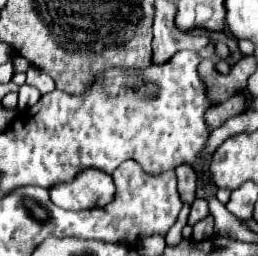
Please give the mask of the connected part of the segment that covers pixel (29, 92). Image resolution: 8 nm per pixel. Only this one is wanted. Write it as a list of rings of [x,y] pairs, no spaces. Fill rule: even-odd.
[[[25,83],[25,85],[19,89],[19,109],[33,107],[33,105],[39,101],[39,97],[41,97],[39,89],[35,89],[35,87],[31,87],[31,85]]]

